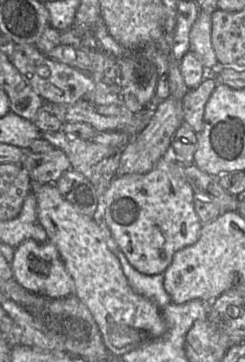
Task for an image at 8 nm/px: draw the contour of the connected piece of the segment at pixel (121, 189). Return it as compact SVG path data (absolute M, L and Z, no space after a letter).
M171 147L151 171L115 177L103 198L104 218L117 245L130 264L142 274L164 273L171 264L174 254L195 244L201 236L203 224L195 211L195 194L181 172L181 163L175 159Z

